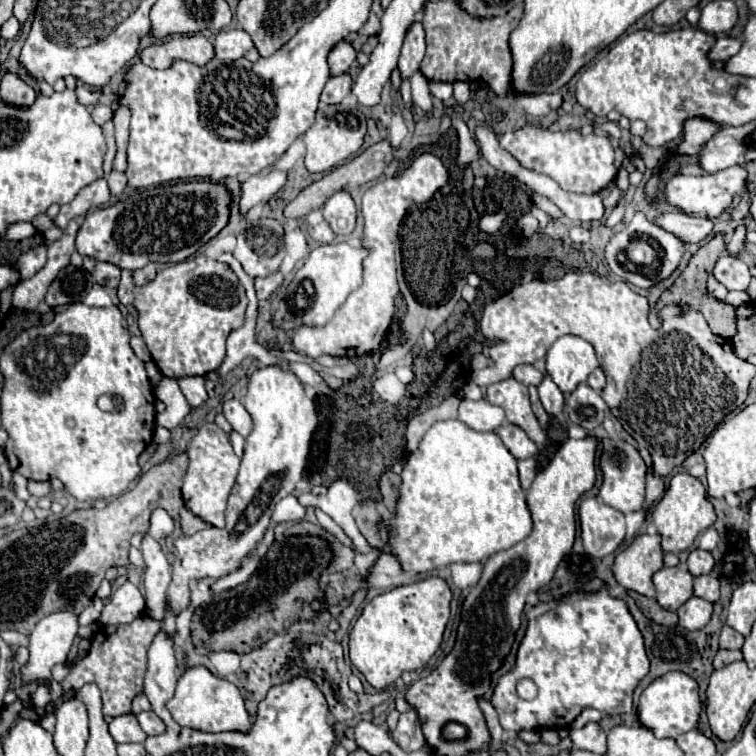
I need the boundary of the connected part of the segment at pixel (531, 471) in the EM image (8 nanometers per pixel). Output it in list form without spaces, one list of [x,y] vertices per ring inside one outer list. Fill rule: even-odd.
[[[522,459],[518,461],[518,471],[520,471],[520,483],[522,483],[522,489],[528,491],[528,487],[532,485],[534,481],[534,475],[536,475],[536,459]]]

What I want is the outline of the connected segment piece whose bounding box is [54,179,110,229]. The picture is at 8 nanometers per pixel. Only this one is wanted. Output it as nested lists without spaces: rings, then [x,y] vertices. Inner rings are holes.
[[[98,179],[94,183],[90,183],[88,187],[84,187],[76,199],[72,203],[66,203],[60,207],[58,217],[54,219],[54,223],[64,229],[68,225],[68,221],[72,221],[78,215],[86,215],[90,209],[96,209],[100,205],[106,205],[110,201],[110,189],[106,185],[104,179]]]

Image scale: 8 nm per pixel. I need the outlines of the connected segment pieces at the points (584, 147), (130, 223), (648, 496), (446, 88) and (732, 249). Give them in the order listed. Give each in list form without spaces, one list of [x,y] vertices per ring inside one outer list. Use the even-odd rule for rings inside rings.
[[[528,123],[522,129],[506,131],[500,137],[500,145],[512,153],[522,165],[538,173],[550,175],[562,189],[572,193],[598,193],[616,175],[614,147],[606,135],[582,137],[580,131],[548,131],[536,123]]]
[[[178,181],[174,185],[160,185],[154,189],[146,189],[126,201],[110,205],[106,209],[96,209],[84,217],[84,223],[76,235],[76,249],[82,257],[92,257],[96,261],[114,263],[120,269],[136,271],[144,265],[152,263],[178,263],[188,259],[196,249],[200,249],[206,241],[210,241],[226,223],[228,223],[228,203],[230,195],[222,185],[206,183],[206,181]]]
[[[648,474],[646,477],[645,509],[650,509],[655,502],[662,497],[662,485],[658,477]]]
[[[430,82],[429,89],[431,94],[441,100],[444,101],[445,98],[449,99],[453,97],[452,91],[453,86],[448,82]]]
[[[740,223],[734,231],[734,235],[730,237],[730,241],[726,243],[726,253],[728,255],[742,255],[744,253],[744,243],[746,243],[746,225]]]

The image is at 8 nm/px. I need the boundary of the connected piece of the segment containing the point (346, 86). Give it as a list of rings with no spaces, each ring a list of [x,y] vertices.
[[[342,73],[342,75],[334,75],[328,79],[322,95],[320,95],[320,101],[324,103],[340,103],[352,89],[352,77],[348,73]]]

